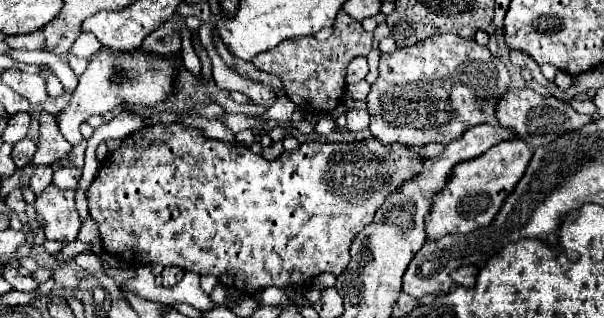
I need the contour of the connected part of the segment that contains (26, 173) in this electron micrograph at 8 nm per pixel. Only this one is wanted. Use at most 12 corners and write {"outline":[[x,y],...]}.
{"outline":[[40,113],[38,151],[22,169],[18,189],[30,187],[38,165],[68,155],[72,145],[60,135],[54,115]]}

